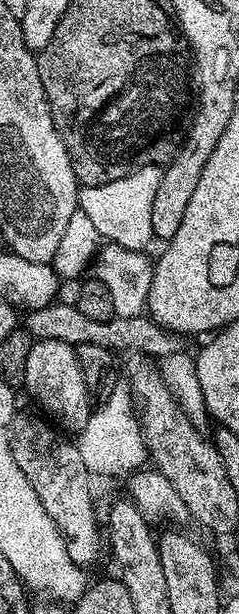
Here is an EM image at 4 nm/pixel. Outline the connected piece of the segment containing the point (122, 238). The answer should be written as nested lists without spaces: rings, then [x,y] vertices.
[[[145,165],[123,179],[102,185],[86,185],[79,193],[80,212],[85,213],[91,223],[95,223],[95,231],[99,231],[106,242],[128,249],[144,250],[145,244],[155,237],[151,227],[151,207],[155,203],[162,175],[162,166]]]

